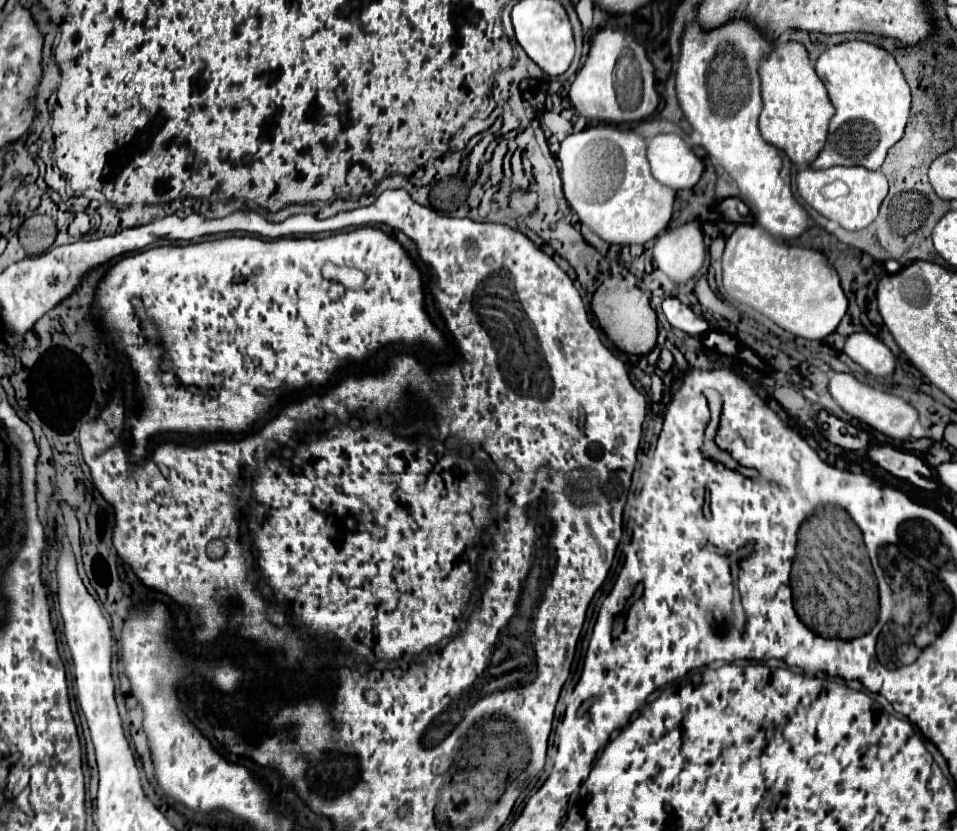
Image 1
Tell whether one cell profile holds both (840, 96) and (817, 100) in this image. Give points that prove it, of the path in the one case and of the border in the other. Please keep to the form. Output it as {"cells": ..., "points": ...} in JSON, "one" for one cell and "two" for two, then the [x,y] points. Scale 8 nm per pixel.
{"cells":"two","points":[[810,166],[823,151],[827,143],[828,127],[835,113],[834,106],[831,100],[829,100],[827,89],[819,76],[817,76],[813,64]]}

